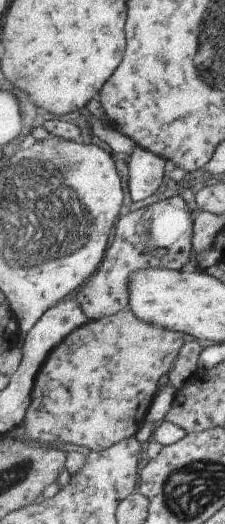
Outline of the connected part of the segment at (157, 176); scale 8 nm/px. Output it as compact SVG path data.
M139 145L133 147L128 162L128 191L131 201L143 201L161 187L166 159Z

